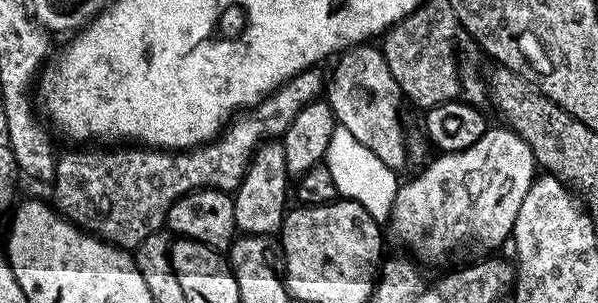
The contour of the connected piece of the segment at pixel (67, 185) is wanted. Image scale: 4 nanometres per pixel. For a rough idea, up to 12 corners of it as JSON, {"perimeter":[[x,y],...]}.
{"perimeter":[[311,67],[199,148],[60,153],[52,207],[122,250],[188,192],[236,193],[327,80]]}

